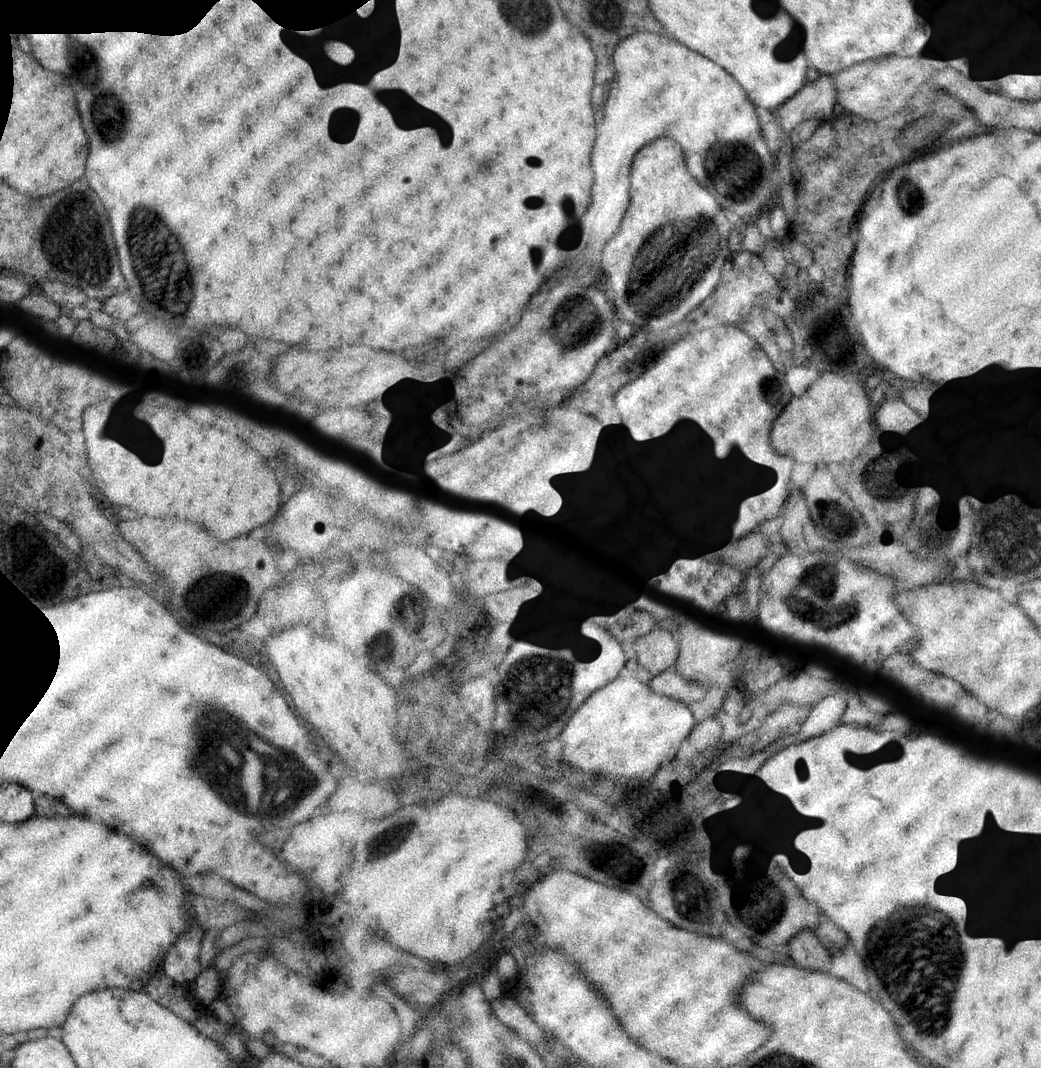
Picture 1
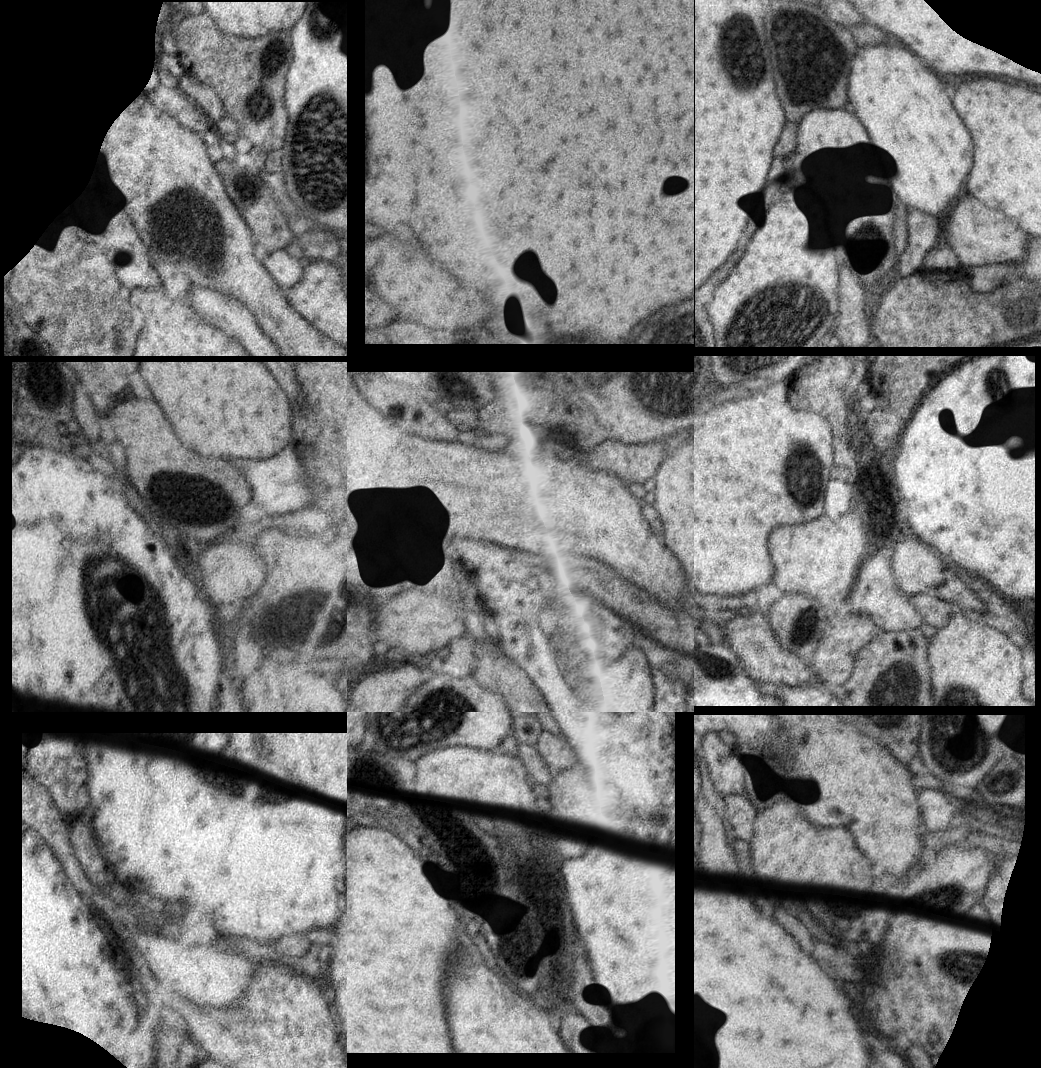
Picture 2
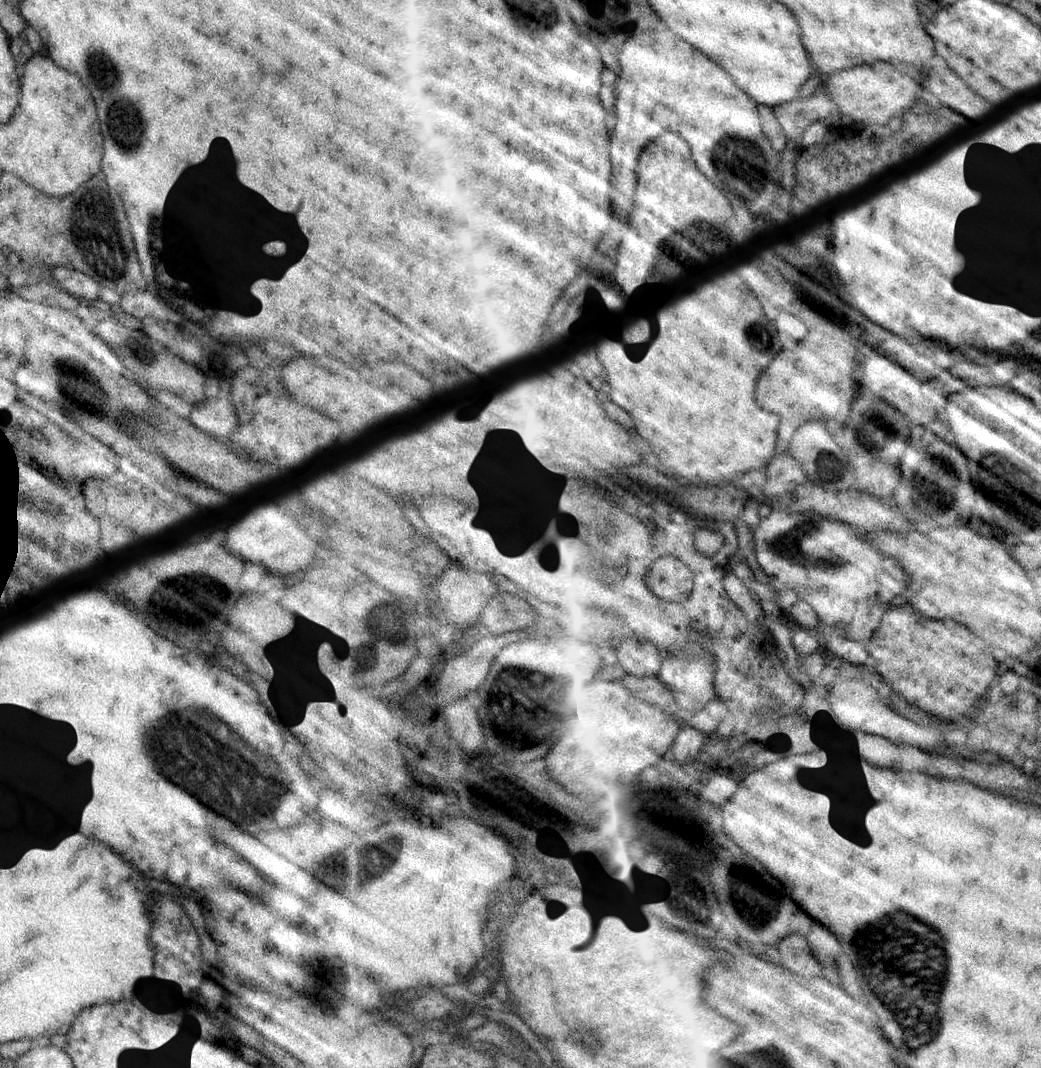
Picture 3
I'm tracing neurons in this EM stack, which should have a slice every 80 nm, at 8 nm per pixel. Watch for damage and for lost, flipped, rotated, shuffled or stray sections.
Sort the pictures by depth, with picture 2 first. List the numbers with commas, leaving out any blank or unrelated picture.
2, 3, 1

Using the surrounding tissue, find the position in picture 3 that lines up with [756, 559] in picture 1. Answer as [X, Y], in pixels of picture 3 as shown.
[755, 509]

